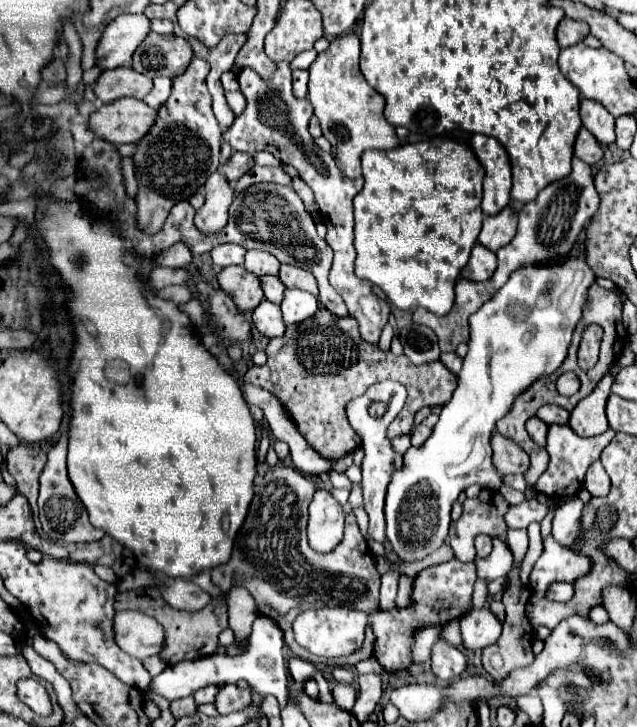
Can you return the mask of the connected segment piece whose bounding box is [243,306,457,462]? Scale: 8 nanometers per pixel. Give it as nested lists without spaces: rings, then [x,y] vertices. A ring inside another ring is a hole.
[[[323,306],[309,320],[289,324],[283,336],[271,338],[267,344],[267,356],[267,364],[251,366],[243,376],[243,382],[271,390],[271,394],[277,396],[277,400],[283,404],[307,444],[329,462],[337,462],[339,458],[355,452],[361,446],[361,438],[349,424],[345,408],[353,398],[365,394],[371,384],[379,380],[397,380],[407,388],[409,394],[405,408],[389,426],[389,440],[409,434],[419,408],[447,404],[457,388],[457,376],[449,372],[439,360],[431,364],[421,364],[417,368],[409,364],[405,356],[395,356],[391,354],[391,350],[381,350],[377,344],[361,340],[357,320],[353,320],[351,316],[335,316]],[[427,378],[437,380],[437,384],[441,380],[441,388],[435,388],[437,392],[431,392],[431,396],[425,394]]]

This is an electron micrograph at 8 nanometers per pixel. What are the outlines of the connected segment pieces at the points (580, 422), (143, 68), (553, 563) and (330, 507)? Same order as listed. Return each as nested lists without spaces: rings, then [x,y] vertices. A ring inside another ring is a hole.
[[[605,374],[603,380],[597,384],[597,388],[573,408],[569,426],[573,428],[575,434],[597,436],[609,428],[605,416],[605,404],[607,404],[607,396],[611,394],[611,384],[613,384],[613,376]]]
[[[151,32],[141,48],[133,54],[133,68],[145,76],[175,78],[183,74],[193,58],[193,50],[185,38],[161,36]]]
[[[551,536],[545,538],[543,546],[545,550],[531,572],[531,588],[537,598],[545,598],[547,588],[553,582],[577,582],[591,570],[589,558],[561,548],[561,544],[557,544]]]
[[[319,488],[309,504],[309,546],[333,550],[343,540],[343,506],[331,496],[331,492]]]

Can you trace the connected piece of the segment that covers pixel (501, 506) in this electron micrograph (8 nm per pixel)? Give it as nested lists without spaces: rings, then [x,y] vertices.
[[[491,494],[491,498],[485,502],[481,502],[479,498],[467,498],[463,502],[461,518],[457,522],[451,522],[451,528],[449,528],[447,542],[453,548],[455,558],[461,562],[473,560],[473,540],[481,532],[493,538],[501,538],[505,542],[507,530],[509,530],[505,522],[507,510],[509,510],[509,504],[501,494],[499,498]]]

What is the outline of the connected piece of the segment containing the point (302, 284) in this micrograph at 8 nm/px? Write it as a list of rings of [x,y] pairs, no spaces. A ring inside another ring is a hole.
[[[281,264],[279,278],[285,284],[285,288],[307,290],[313,296],[317,296],[317,282],[315,282],[315,276],[309,270],[303,270],[303,268],[293,266],[293,264]]]

